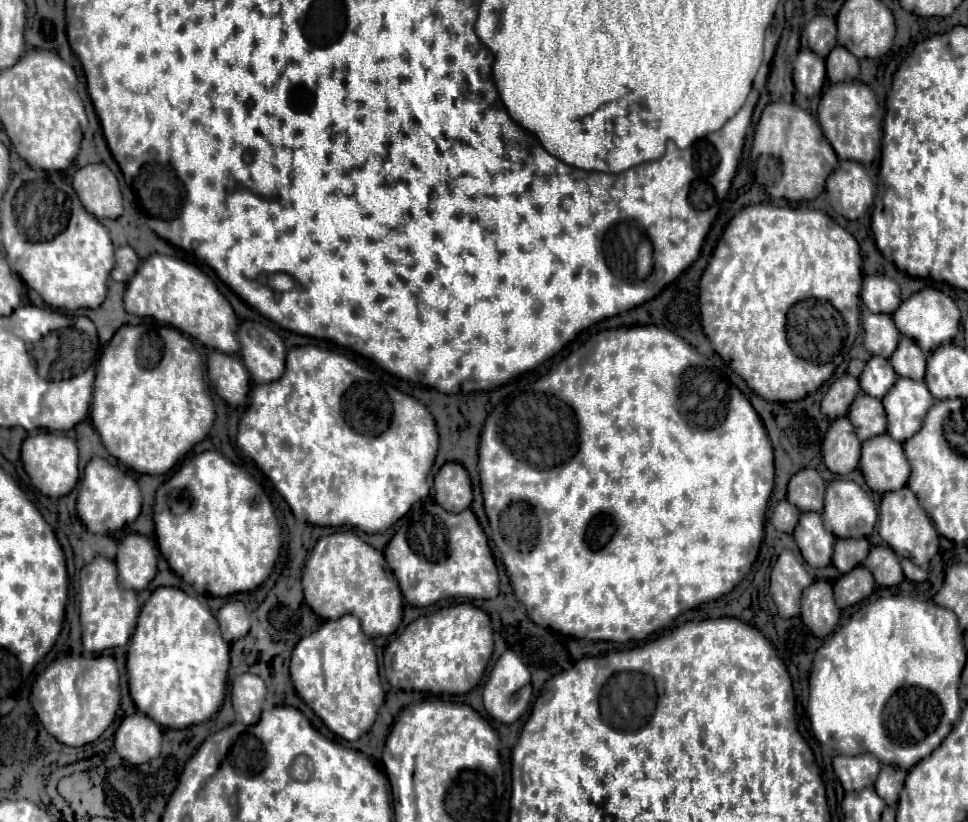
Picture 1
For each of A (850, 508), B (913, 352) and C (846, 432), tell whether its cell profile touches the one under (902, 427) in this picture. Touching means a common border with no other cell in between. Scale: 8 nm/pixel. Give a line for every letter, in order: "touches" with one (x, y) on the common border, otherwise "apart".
A: apart
B: touches (910, 378)
C: apart

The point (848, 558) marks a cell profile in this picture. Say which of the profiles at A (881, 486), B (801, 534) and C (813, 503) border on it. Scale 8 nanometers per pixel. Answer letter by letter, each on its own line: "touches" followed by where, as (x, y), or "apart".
A: apart
B: touches (832, 550)
C: apart

